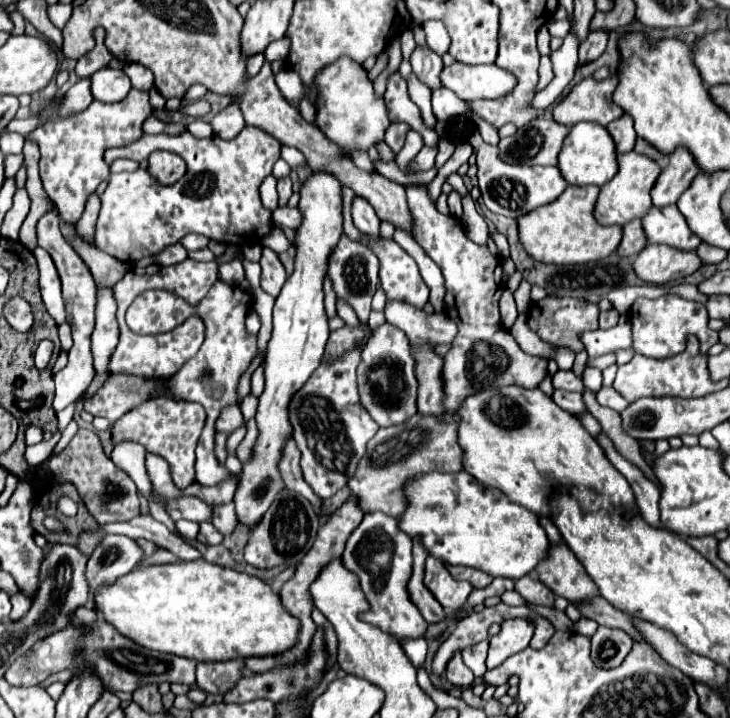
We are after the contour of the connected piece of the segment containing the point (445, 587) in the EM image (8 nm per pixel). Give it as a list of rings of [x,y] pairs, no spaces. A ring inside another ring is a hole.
[[[434,557],[426,559],[424,585],[432,591],[432,595],[440,601],[440,605],[446,611],[460,609],[466,603],[468,595],[474,591],[474,587],[470,583],[454,579],[448,573],[448,569],[444,567],[444,563],[440,559],[434,559]]]

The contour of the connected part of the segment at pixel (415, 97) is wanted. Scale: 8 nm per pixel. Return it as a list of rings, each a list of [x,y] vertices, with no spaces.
[[[414,75],[408,77],[408,93],[410,93],[410,99],[420,107],[422,115],[424,115],[424,123],[428,123],[430,127],[434,127],[436,123],[436,117],[432,113],[432,107],[430,107],[430,89],[424,87],[424,83],[420,83]]]

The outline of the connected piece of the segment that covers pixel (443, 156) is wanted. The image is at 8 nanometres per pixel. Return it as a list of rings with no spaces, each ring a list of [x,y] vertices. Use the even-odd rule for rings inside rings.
[[[440,139],[440,145],[438,145],[438,157],[436,157],[436,167],[442,167],[450,157],[452,157],[452,153],[454,153],[454,149],[456,149],[456,145],[454,143],[450,143],[450,139]]]

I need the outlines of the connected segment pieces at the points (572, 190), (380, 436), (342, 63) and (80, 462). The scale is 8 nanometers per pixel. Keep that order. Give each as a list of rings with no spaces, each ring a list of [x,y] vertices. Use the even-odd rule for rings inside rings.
[[[570,185],[554,203],[546,207],[538,207],[522,219],[518,219],[518,237],[520,243],[526,247],[526,253],[540,263],[554,263],[554,265],[574,265],[574,263],[588,263],[604,259],[606,255],[614,253],[622,239],[622,227],[618,225],[598,225],[592,211],[598,197],[598,187],[586,185],[576,187]]]
[[[448,411],[442,417],[416,413],[402,425],[380,429],[370,439],[368,451],[362,457],[356,475],[348,481],[350,491],[360,499],[362,511],[382,511],[386,515],[398,517],[402,515],[402,511],[406,511],[406,493],[402,491],[402,487],[406,487],[406,483],[414,479],[414,475],[430,471],[462,471],[464,451],[458,443],[458,423],[458,415]]]
[[[338,59],[338,63],[330,63],[314,77],[316,85],[316,127],[336,145],[342,147],[346,157],[352,157],[354,151],[368,151],[376,147],[386,133],[390,119],[384,103],[384,95],[374,93],[374,83],[368,77],[368,71],[362,63],[354,63],[354,59]]]
[[[78,429],[74,439],[68,443],[68,447],[58,455],[52,457],[48,463],[48,475],[46,485],[50,487],[54,481],[70,481],[78,489],[86,509],[98,523],[118,523],[118,521],[130,521],[136,515],[140,515],[140,499],[138,491],[134,487],[134,481],[114,465],[112,459],[102,449],[100,437],[92,429]]]

